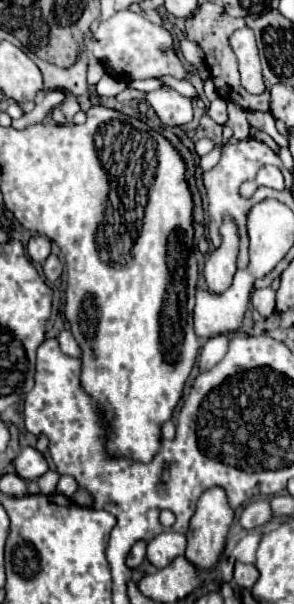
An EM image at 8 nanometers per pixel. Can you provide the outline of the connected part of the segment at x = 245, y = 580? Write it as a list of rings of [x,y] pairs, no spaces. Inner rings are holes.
[[[243,562],[235,564],[235,582],[241,588],[253,588],[257,578],[259,578],[259,570],[253,564],[243,564]]]

